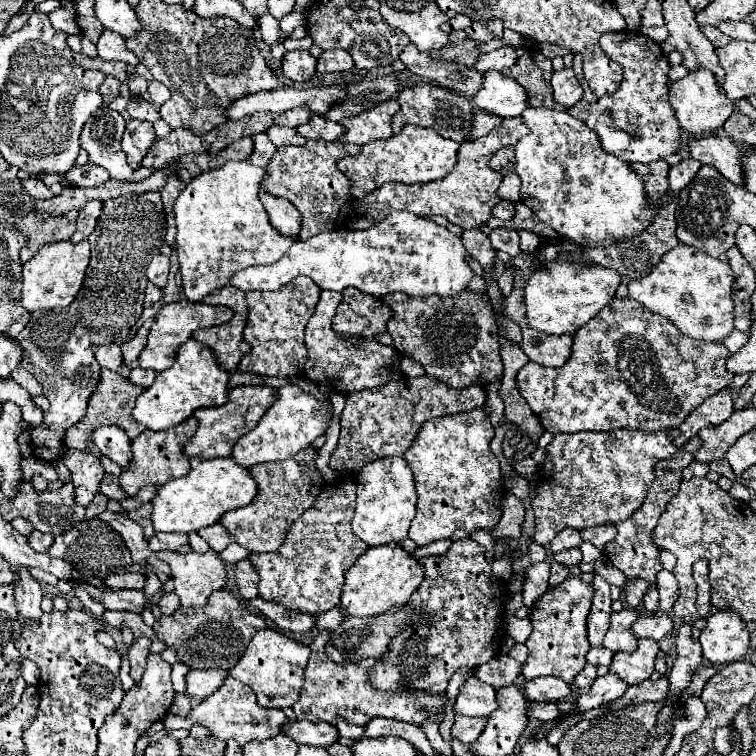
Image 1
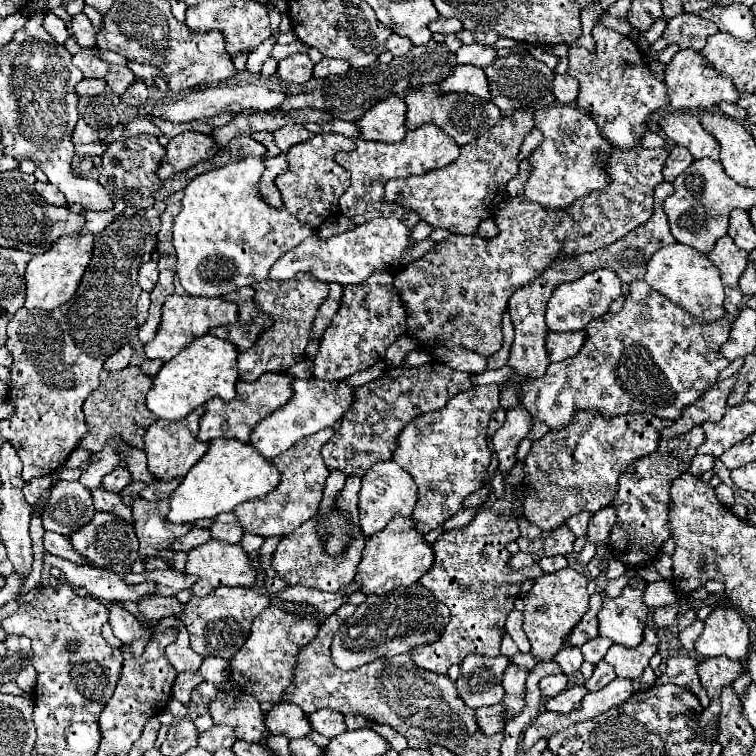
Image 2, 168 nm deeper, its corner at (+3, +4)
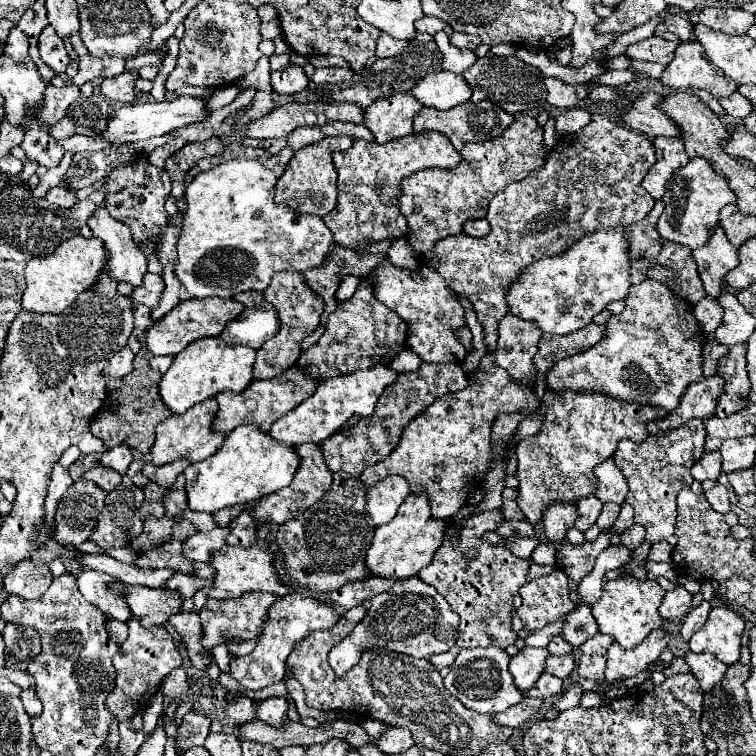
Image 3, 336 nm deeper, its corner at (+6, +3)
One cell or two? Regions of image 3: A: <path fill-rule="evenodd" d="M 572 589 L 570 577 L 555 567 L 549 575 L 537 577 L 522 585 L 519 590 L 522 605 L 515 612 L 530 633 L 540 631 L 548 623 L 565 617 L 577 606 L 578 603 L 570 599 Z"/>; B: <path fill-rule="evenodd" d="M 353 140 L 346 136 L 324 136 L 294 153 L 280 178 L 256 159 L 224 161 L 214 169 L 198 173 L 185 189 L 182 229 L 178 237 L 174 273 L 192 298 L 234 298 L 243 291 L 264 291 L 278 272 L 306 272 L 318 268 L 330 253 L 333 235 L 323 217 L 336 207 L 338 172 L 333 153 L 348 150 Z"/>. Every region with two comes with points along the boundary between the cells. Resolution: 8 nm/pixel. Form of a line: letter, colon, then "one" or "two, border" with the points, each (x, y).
A: one
B: two, border (277, 178), (273, 194), (276, 203), (286, 204), (297, 213), (317, 214), (322, 217)

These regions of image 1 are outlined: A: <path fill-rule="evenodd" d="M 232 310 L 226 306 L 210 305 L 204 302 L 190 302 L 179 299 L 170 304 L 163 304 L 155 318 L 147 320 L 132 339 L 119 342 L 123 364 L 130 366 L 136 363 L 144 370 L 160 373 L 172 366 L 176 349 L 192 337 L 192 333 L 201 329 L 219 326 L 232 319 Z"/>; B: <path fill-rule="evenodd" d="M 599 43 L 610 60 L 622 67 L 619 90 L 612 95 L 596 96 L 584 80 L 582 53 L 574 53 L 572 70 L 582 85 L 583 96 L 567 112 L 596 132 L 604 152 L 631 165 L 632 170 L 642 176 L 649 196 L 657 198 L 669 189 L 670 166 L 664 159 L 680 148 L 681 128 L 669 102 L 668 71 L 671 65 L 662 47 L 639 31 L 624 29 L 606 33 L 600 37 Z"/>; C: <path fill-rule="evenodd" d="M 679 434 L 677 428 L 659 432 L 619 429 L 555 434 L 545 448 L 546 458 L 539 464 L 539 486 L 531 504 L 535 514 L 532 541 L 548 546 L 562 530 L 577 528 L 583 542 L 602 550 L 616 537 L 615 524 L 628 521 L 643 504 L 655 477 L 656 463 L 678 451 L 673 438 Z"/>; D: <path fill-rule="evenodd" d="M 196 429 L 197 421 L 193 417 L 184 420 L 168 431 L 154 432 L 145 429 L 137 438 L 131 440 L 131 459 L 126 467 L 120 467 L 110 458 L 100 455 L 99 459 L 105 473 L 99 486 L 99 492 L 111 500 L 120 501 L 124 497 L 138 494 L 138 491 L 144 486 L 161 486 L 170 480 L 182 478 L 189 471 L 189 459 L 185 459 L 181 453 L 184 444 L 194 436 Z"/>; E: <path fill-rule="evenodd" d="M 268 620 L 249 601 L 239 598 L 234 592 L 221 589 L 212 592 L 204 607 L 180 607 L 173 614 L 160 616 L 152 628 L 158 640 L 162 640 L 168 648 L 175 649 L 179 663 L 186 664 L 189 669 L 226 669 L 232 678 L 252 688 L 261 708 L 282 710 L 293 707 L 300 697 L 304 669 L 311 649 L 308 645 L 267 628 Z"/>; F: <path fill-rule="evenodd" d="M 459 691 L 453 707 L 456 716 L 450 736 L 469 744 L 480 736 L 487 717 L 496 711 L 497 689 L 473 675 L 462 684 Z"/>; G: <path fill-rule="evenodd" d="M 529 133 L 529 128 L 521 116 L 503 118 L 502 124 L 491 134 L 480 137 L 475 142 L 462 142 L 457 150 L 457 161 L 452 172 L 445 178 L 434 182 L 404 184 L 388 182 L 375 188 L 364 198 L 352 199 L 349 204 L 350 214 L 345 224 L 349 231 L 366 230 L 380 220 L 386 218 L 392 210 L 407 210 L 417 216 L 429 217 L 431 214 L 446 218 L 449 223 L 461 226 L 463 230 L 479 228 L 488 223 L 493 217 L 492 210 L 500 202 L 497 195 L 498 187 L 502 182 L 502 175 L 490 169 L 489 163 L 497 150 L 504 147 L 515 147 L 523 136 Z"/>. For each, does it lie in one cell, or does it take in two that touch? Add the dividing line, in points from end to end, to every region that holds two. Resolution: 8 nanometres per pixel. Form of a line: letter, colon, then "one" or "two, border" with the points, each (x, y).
A: two, border (153, 319), (145, 341), (136, 362)
B: two, border (663, 160), (657, 159), (647, 163), (639, 162), (631, 165)
C: two, border (614, 525), (603, 523), (579, 530)
D: two, border (121, 467), (118, 482), (125, 496)
E: two, border (266, 628), (263, 627), (251, 638), (243, 654), (229, 671)
F: two, border (456, 715), (471, 717), (486, 718)
G: one

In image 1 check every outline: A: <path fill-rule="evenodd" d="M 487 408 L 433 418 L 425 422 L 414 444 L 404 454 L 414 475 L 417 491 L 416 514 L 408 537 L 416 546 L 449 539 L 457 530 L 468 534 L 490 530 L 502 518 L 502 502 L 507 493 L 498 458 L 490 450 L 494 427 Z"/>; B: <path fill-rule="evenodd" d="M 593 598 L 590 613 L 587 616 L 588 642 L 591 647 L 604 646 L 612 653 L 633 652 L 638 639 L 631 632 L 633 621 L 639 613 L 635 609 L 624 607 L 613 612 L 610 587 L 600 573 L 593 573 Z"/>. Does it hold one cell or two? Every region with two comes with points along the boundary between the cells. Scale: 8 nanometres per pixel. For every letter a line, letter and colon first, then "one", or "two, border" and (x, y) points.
A: one
B: two, border (613, 612), (609, 617), (608, 629), (603, 636), (601, 645)

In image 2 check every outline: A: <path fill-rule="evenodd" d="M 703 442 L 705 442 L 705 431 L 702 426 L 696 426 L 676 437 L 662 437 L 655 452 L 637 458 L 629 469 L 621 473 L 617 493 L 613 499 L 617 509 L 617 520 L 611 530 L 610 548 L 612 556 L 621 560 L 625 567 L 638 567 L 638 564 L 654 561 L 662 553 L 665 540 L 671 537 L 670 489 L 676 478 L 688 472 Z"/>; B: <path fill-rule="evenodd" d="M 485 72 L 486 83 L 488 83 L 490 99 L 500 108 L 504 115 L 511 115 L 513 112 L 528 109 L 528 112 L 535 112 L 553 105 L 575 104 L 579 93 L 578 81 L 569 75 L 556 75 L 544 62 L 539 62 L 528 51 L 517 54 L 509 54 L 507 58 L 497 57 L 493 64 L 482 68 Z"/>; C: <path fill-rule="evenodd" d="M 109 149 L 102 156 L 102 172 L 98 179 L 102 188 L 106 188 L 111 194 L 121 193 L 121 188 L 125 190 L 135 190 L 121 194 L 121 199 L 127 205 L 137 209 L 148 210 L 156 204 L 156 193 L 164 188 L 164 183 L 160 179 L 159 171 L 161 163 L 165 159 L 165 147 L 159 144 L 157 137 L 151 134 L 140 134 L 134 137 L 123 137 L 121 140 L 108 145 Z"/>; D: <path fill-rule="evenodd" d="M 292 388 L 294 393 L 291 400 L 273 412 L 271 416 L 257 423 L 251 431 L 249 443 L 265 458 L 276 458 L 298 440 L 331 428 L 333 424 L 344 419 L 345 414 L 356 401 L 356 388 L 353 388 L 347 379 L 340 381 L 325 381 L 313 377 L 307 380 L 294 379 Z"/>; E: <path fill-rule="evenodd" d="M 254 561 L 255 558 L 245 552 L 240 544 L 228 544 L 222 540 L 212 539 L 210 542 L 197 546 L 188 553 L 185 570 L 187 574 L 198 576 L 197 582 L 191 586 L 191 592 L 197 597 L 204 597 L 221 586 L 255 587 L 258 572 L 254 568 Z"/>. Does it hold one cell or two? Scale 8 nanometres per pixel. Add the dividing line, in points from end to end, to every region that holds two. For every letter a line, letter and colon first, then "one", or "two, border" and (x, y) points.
A: one
B: two, border (555, 74), (551, 90), (557, 103)
C: one
D: one
E: one

